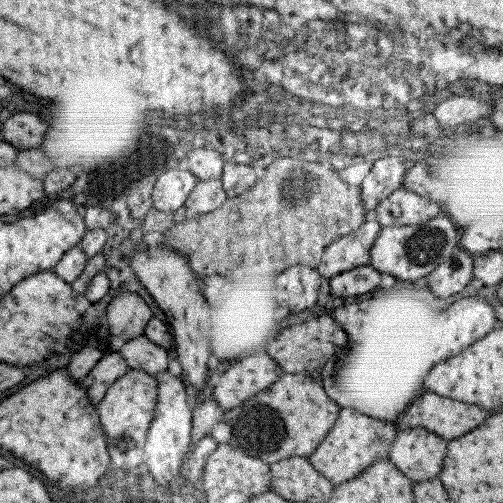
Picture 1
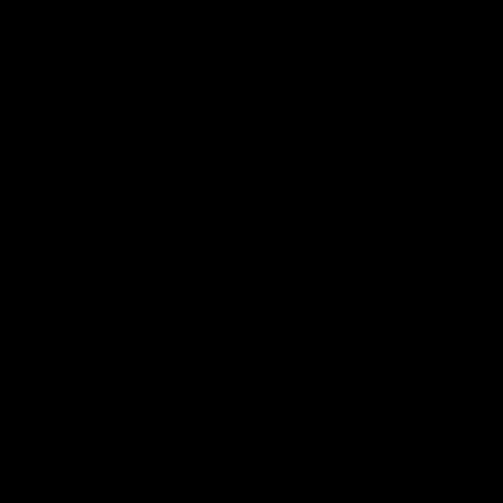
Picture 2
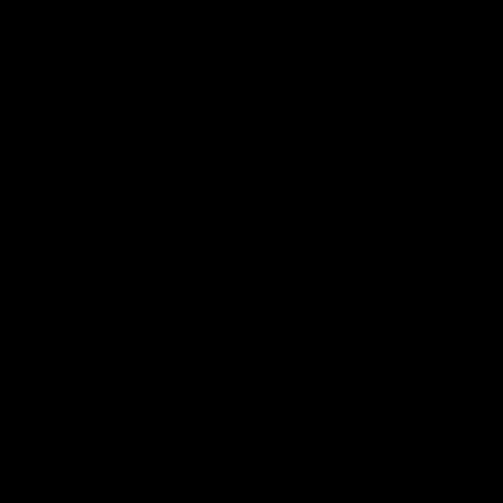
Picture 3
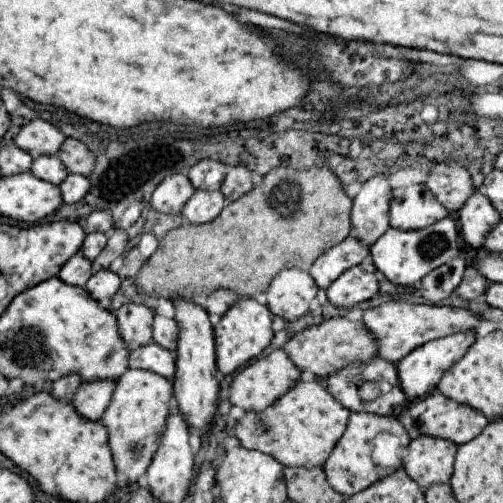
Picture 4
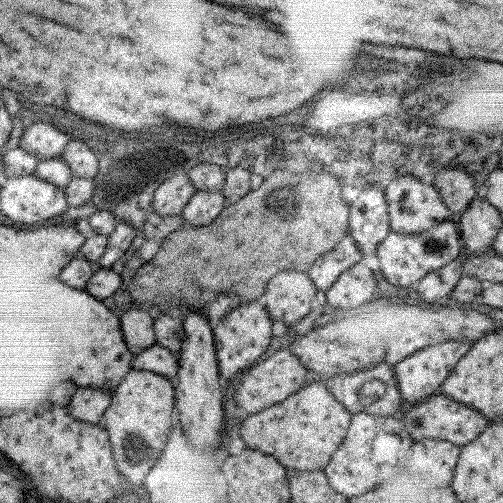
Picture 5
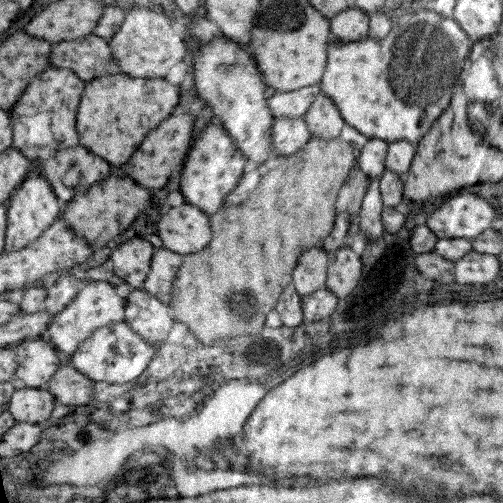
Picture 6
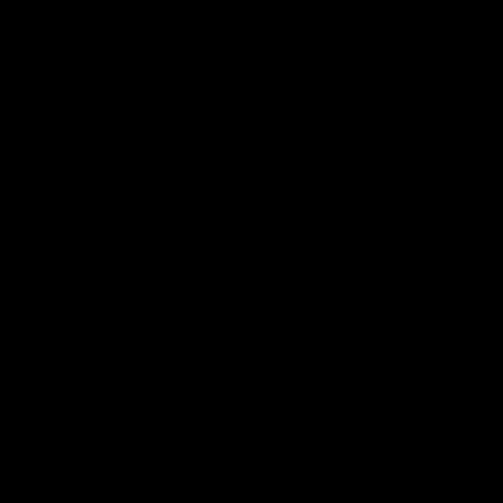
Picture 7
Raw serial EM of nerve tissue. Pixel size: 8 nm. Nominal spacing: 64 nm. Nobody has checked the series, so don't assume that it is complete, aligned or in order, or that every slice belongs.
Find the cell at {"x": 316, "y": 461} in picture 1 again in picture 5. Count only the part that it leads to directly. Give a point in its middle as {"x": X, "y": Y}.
{"x": 374, "y": 451}

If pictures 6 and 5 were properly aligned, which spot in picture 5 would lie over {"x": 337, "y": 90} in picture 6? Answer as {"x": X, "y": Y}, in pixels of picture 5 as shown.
{"x": 120, "y": 355}

